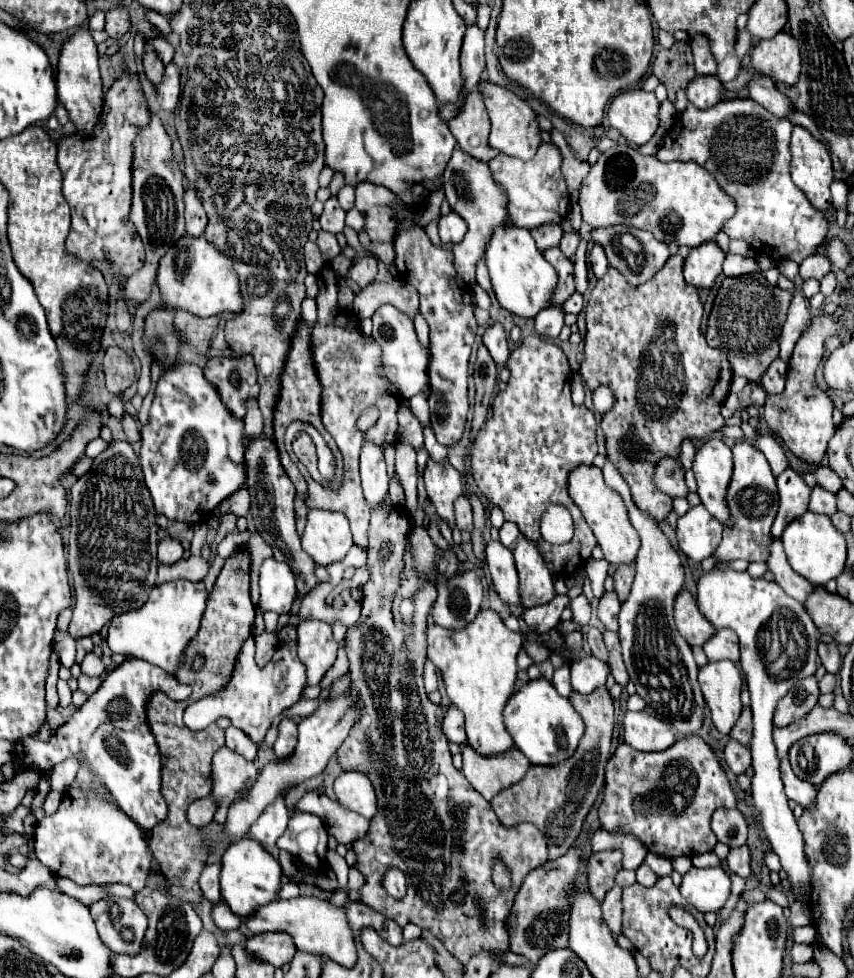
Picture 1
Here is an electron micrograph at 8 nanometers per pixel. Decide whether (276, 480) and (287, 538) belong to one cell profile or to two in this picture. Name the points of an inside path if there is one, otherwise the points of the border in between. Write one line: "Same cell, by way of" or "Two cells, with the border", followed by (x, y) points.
Same cell, by way of (288, 509)

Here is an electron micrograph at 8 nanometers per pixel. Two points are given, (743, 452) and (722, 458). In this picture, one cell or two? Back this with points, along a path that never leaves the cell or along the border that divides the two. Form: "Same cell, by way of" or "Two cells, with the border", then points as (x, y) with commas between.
Two cells, with the border (725, 528), (731, 528), (731, 526), (734, 526), (733, 517), (731, 516), (728, 507), (728, 502), (726, 499), (733, 473), (733, 453), (731, 449)

